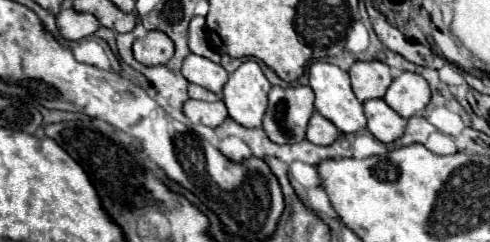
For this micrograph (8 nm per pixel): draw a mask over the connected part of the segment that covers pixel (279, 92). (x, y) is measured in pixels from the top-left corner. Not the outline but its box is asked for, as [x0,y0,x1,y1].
[262,87,314,143]

